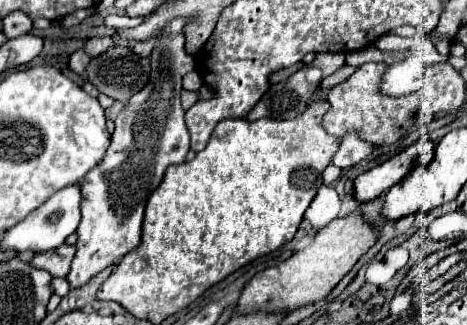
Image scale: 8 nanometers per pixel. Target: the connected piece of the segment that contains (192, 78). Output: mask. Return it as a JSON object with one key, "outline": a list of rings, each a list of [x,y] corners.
{"outline":[[[187,72],[185,76],[183,76],[183,88],[185,90],[193,91],[193,92],[198,92],[204,82],[201,82],[201,74],[195,72]]]}

